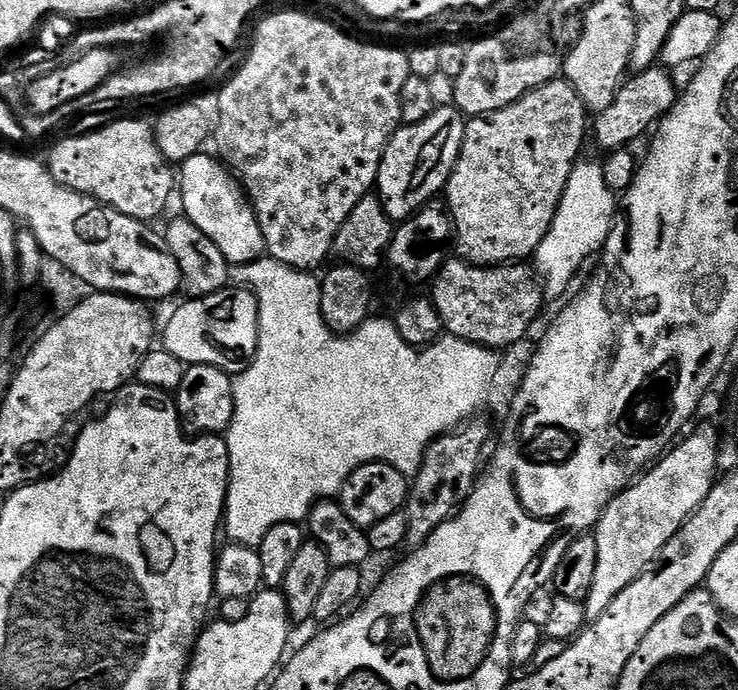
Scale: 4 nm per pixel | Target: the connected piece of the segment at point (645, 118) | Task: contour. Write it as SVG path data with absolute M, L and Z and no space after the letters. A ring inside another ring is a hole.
M653 66L647 68L645 72L635 73L631 78L625 79L624 83L621 84L620 89L618 90L618 94L614 98L614 102L610 102L609 108L604 112L599 113L594 120L596 140L602 147L604 147L604 150L615 150L617 148L628 148L629 146L632 146L632 143L634 143L648 127L649 131L653 125L667 114L668 109L671 108L674 103L674 92L672 96L672 80L667 74L669 75L663 67Z

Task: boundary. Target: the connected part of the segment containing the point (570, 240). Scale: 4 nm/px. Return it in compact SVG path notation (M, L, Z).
M581 159L572 168L562 202L558 202L554 222L550 230L546 230L546 238L542 238L534 253L534 271L548 300L558 299L571 286L572 279L579 274L588 256L595 257L603 249L617 211L618 196L606 186L602 163Z

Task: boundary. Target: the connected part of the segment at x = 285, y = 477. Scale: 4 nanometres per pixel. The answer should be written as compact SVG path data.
M261 258L250 262L249 264L238 264L229 267L228 278L233 285L243 286L253 293L257 298L258 306L258 344L256 358L253 363L240 375L235 377L232 385L232 393L234 394L234 418L230 422L226 433L226 439L228 442L228 497L224 503L224 515L222 517L222 528L226 533L228 531L227 539L233 544L245 544L251 548L259 549L262 538L266 538L266 533L269 530L274 530L274 526L282 526L283 524L300 524L307 521L308 515L312 513L312 507L315 504L319 504L321 500L325 498L335 497L341 490L342 486L346 482L346 478L350 478L350 474L354 474L354 470L358 470L358 466L363 464L389 464L394 466L394 470L398 470L402 475L409 478L414 478L418 474L418 470L422 466L424 461L424 455L426 450L432 445L432 441L437 436L445 436L446 433L451 432L465 423L473 414L484 404L484 399L488 396L488 391L492 388L492 383L496 380L496 375L500 372L500 360L495 351L491 348L483 348L477 344L471 344L465 340L458 339L457 336L449 336L447 334L440 337L435 344L431 344L428 348L411 348L406 342L402 342L402 334L398 334L395 323L391 319L388 320L376 320L376 318L368 319L360 328L358 334L351 336L337 336L335 332L331 332L326 326L326 322L322 318L322 310L320 309L320 280L311 271L304 271L302 269L291 268L286 266L282 262L271 258Z

